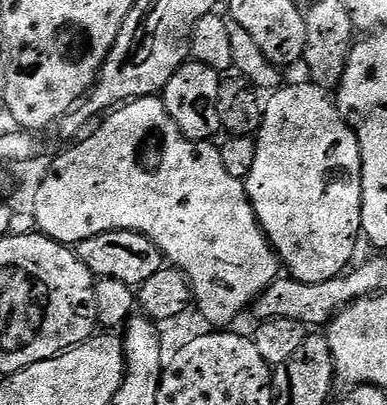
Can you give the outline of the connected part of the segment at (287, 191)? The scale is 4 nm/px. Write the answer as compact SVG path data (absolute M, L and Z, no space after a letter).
M305 81L306 83L294 83L291 87L282 85L273 92L274 95L265 100L266 112L262 118L262 128L256 133L256 161L252 161L252 169L250 170L250 176L244 180L246 184L246 192L250 198L250 203L254 206L254 212L258 218L258 223L262 227L263 233L266 234L266 239L274 247L274 251L278 254L281 266L284 268L285 274L289 278L295 279L296 281L304 281L305 283L319 283L320 281L332 281L336 276L343 274L355 262L354 250L358 247L358 239L360 243L360 236L362 235L362 154L360 153L360 145L358 144L358 138L354 135L354 130L348 126L346 120L343 119L342 114L338 111L338 104L332 98L331 92L324 87L318 87L312 81Z

